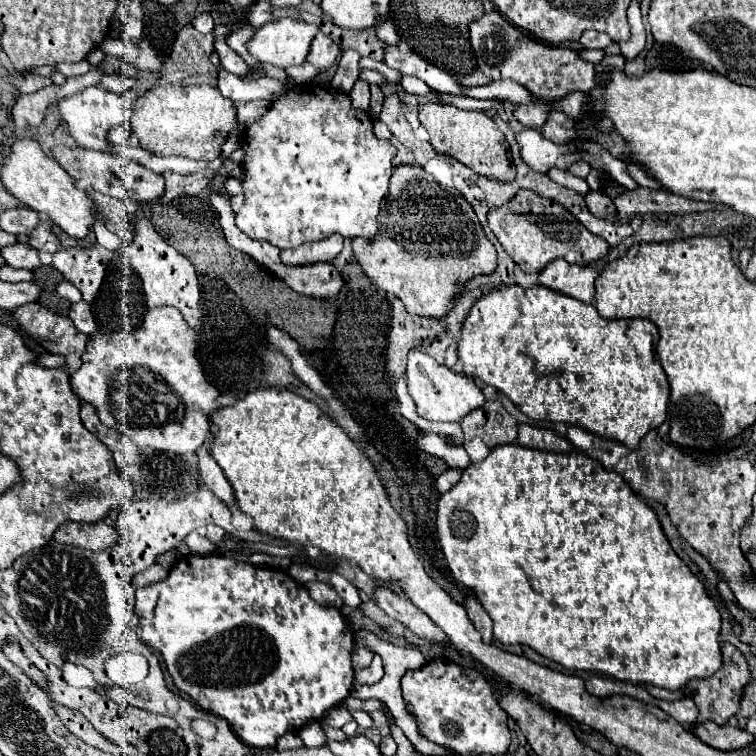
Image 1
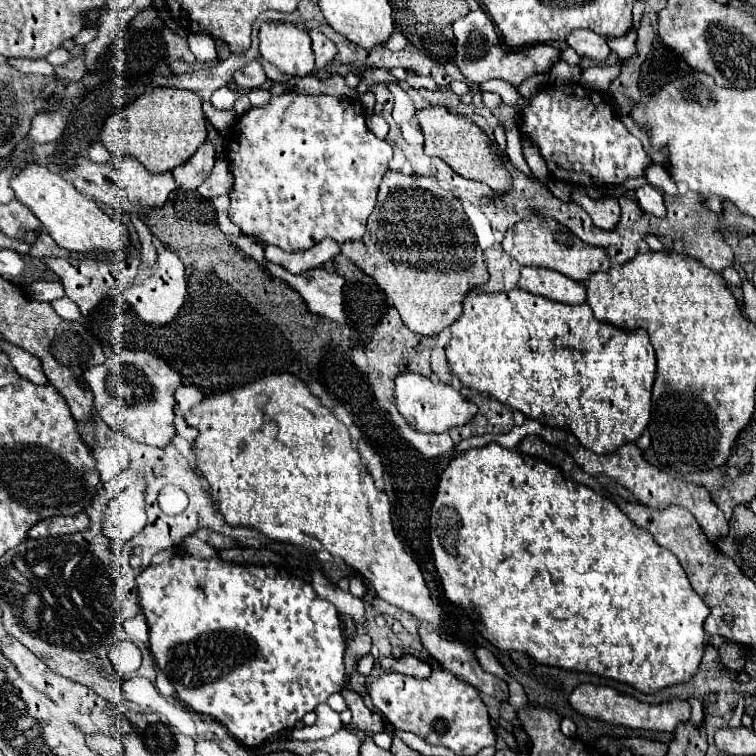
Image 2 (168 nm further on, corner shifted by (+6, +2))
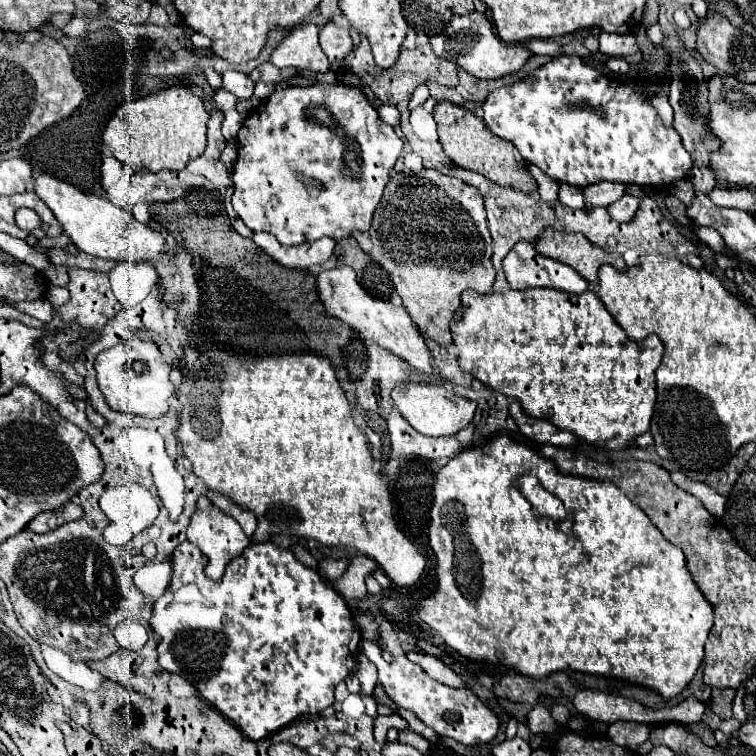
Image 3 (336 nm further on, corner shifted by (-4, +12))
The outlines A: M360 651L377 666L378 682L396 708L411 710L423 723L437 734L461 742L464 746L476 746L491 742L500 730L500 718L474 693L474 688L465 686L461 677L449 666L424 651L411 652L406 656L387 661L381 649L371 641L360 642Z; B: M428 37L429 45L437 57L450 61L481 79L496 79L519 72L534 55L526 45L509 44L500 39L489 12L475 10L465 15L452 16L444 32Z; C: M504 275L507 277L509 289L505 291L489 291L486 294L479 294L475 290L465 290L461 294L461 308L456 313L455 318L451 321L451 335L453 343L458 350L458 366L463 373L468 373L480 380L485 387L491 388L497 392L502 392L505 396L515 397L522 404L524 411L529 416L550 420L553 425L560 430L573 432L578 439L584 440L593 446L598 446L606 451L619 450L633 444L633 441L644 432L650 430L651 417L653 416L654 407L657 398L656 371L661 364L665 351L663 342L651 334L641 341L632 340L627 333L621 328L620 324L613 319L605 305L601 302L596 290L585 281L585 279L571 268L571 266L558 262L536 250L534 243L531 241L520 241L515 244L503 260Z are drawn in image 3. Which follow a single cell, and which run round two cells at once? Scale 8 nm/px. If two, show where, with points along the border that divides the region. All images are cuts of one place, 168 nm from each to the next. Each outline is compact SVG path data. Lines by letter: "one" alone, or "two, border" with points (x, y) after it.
A: two, border (405, 656), (438, 681), (452, 687), (464, 686)
B: one
C: two, border (509, 287), (522, 290), (542, 286), (569, 293), (581, 293), (591, 288)

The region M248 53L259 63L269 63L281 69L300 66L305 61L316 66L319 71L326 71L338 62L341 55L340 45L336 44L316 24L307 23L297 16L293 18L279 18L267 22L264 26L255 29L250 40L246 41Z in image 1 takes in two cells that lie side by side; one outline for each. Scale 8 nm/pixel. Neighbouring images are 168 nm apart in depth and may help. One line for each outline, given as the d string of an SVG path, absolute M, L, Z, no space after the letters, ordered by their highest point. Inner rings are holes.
M295 15L293 18L279 18L255 29L253 36L246 41L245 47L251 57L259 63L269 63L281 69L287 69L300 66L306 61L311 41L319 31L320 28L316 24L304 22Z
M319 31L315 39L311 41L306 61L316 66L319 71L326 71L338 62L340 55L340 45L336 44L330 36Z

